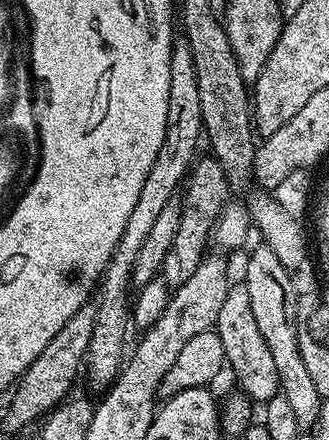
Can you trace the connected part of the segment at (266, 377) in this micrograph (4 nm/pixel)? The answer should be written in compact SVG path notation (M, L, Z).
M242 286L229 287L226 302L218 310L215 332L222 338L222 350L226 350L226 364L240 383L239 391L253 402L267 402L280 391L278 370L274 368L274 358L266 346L266 338L258 330L254 309L250 306L250 294Z

